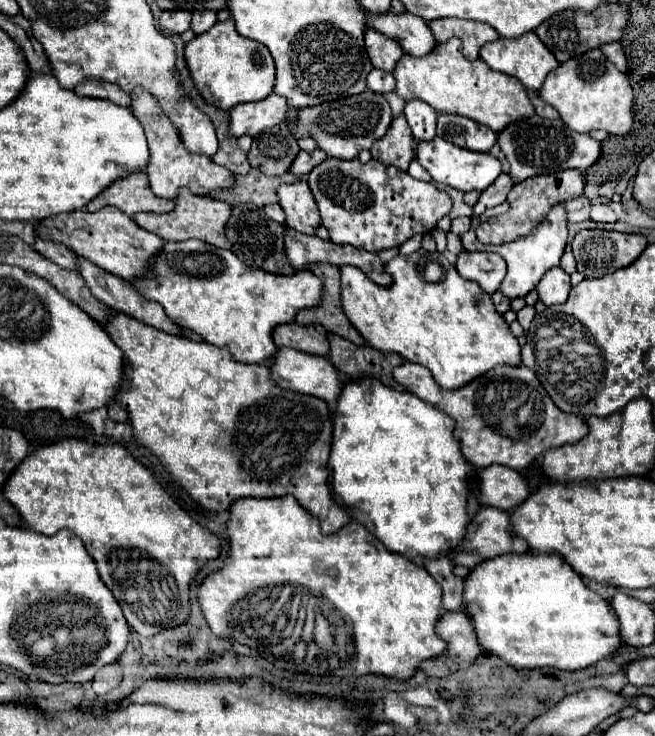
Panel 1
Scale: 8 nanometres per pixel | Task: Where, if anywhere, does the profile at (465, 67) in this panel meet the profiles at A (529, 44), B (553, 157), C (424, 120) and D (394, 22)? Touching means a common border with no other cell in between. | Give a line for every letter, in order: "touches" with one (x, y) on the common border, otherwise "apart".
A: touches (503, 73)
B: touches (515, 121)
C: touches (425, 102)
D: touches (423, 55)

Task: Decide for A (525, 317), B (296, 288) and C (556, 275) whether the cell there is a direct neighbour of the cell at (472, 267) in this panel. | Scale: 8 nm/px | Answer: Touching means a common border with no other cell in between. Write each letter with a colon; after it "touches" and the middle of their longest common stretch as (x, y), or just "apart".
A: apart
B: apart
C: apart

